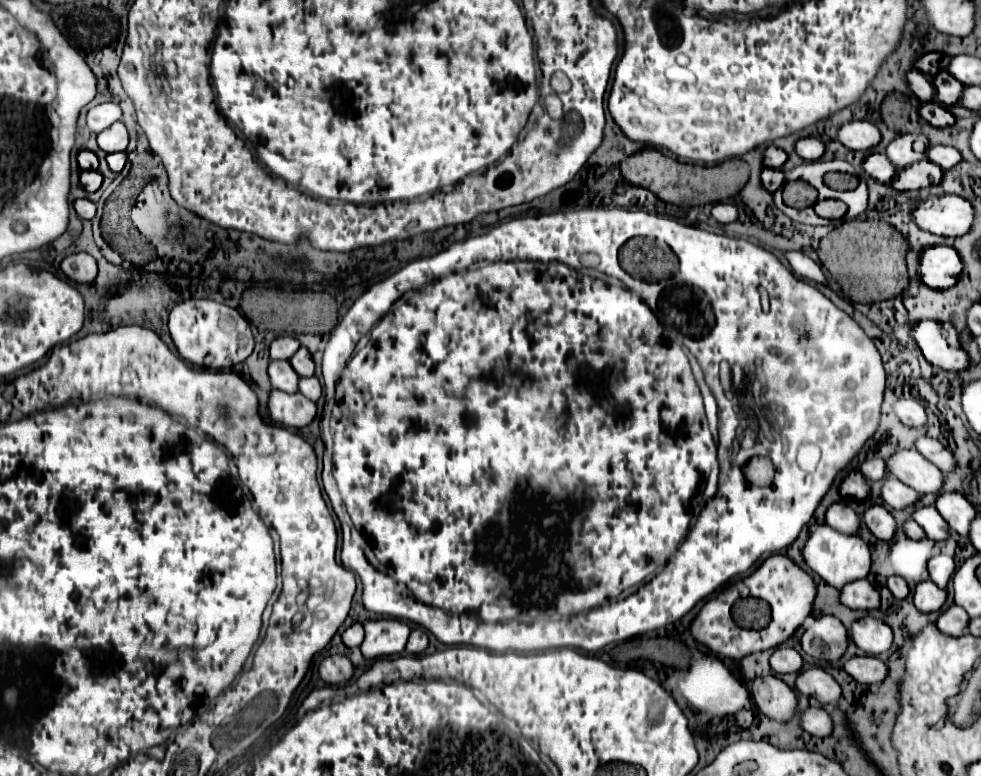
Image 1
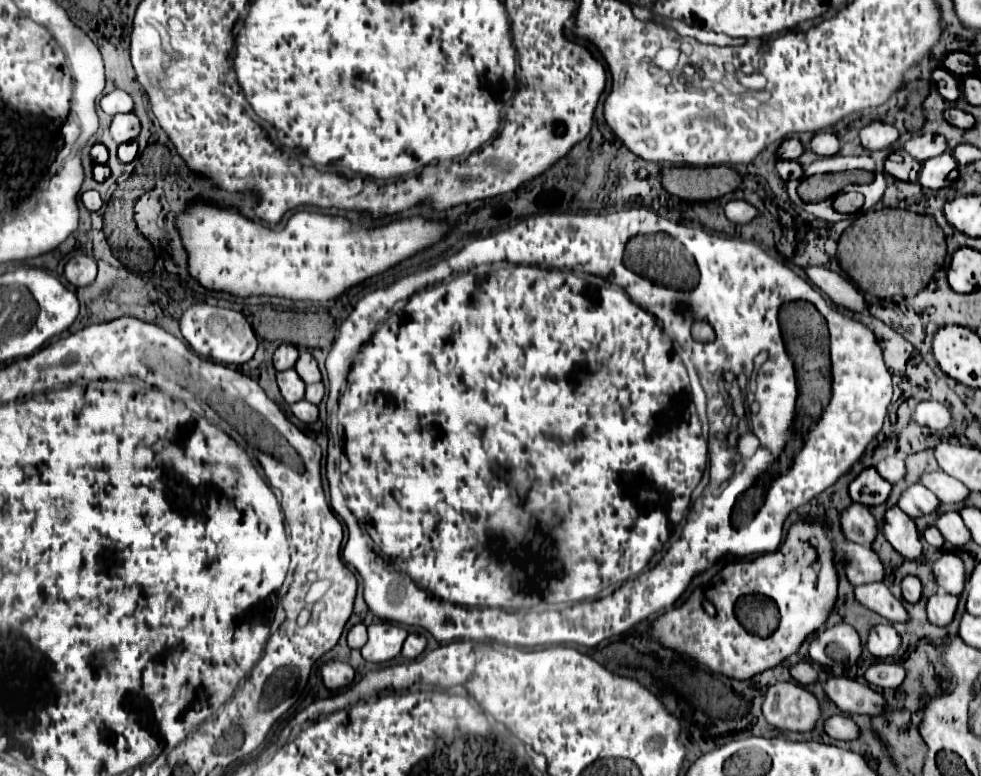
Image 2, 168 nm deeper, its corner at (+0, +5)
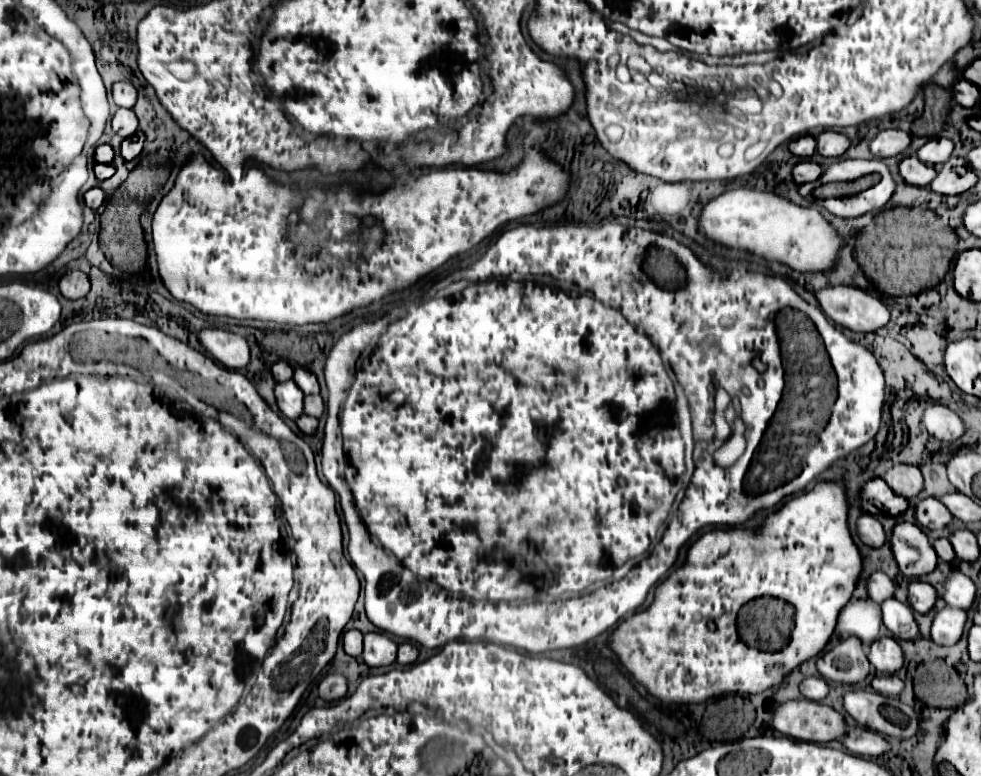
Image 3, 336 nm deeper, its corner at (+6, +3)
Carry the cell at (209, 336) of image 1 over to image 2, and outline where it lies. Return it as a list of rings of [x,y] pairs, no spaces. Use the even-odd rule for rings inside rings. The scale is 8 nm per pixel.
[[[196,303],[182,313],[180,333],[186,339],[186,343],[200,357],[206,357],[210,361],[224,363],[224,365],[242,365],[246,361],[250,361],[258,347],[256,335],[240,311],[216,307],[216,305],[208,305],[208,303]]]

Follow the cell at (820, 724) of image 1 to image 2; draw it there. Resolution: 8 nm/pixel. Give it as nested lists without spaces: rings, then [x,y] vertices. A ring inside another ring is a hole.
[[[834,715],[834,717],[826,719],[824,731],[826,731],[826,735],[830,735],[832,739],[850,741],[850,739],[856,739],[856,737],[858,737],[858,727],[856,727],[856,723],[854,723],[850,717],[846,717],[846,715]]]

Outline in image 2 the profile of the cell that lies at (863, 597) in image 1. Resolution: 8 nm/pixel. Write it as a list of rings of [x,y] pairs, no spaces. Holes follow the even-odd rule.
[[[882,581],[858,585],[858,587],[854,587],[854,595],[856,595],[858,603],[862,603],[866,609],[882,615],[890,623],[908,621],[906,609],[902,607],[902,601],[892,597],[892,593],[888,591],[888,587]]]

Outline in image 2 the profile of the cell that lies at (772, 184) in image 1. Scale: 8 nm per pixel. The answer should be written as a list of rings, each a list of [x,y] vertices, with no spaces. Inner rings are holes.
[[[778,161],[776,163],[776,171],[778,171],[780,179],[784,179],[784,181],[802,177],[802,167],[800,167],[798,161]]]

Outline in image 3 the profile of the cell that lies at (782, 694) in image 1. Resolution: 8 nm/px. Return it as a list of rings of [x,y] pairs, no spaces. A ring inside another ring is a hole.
[[[808,699],[778,705],[772,727],[782,735],[820,745],[842,739],[848,729],[844,715],[824,703]]]

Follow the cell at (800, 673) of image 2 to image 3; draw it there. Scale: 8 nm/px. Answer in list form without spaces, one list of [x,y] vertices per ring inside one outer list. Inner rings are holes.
[[[808,677],[800,683],[800,693],[810,701],[822,701],[828,695],[828,683],[818,677]]]

